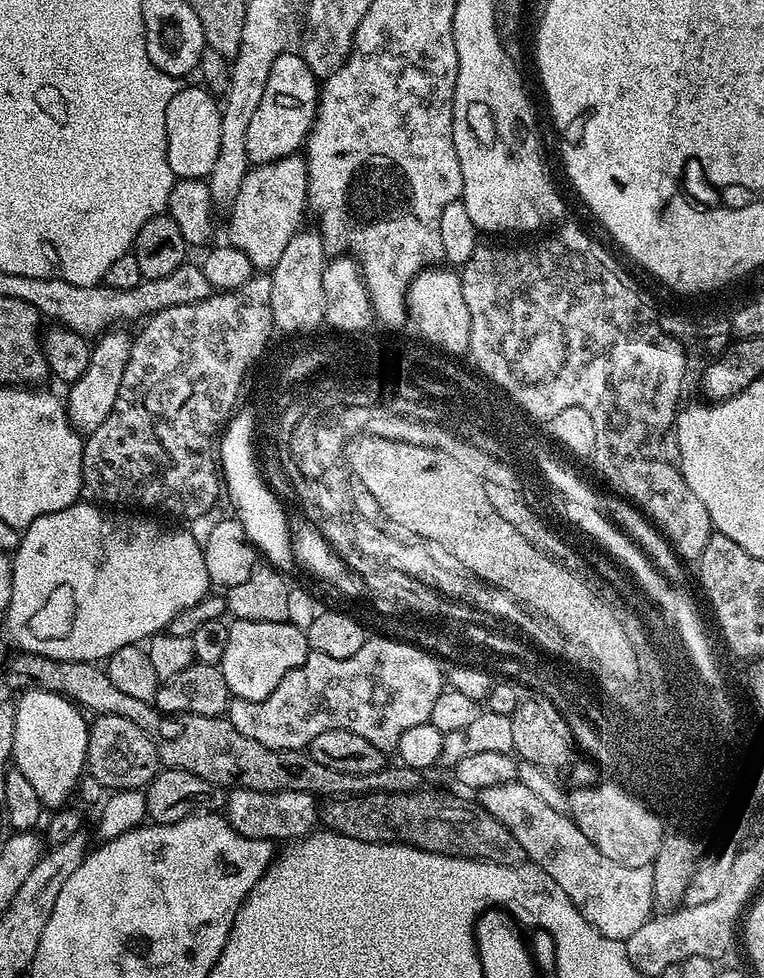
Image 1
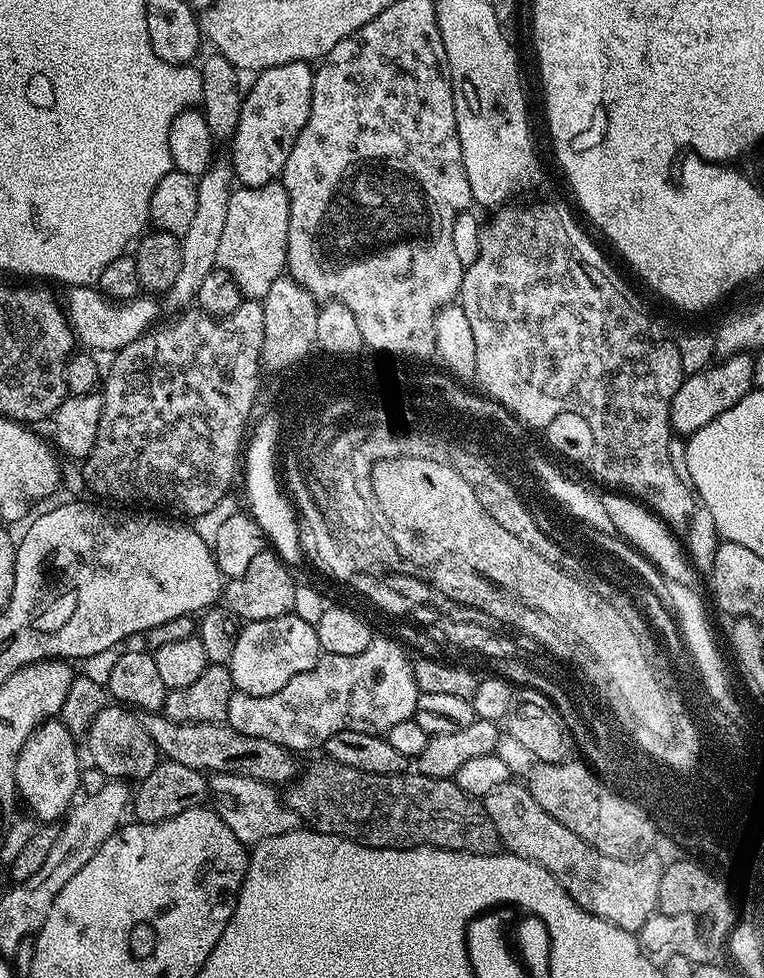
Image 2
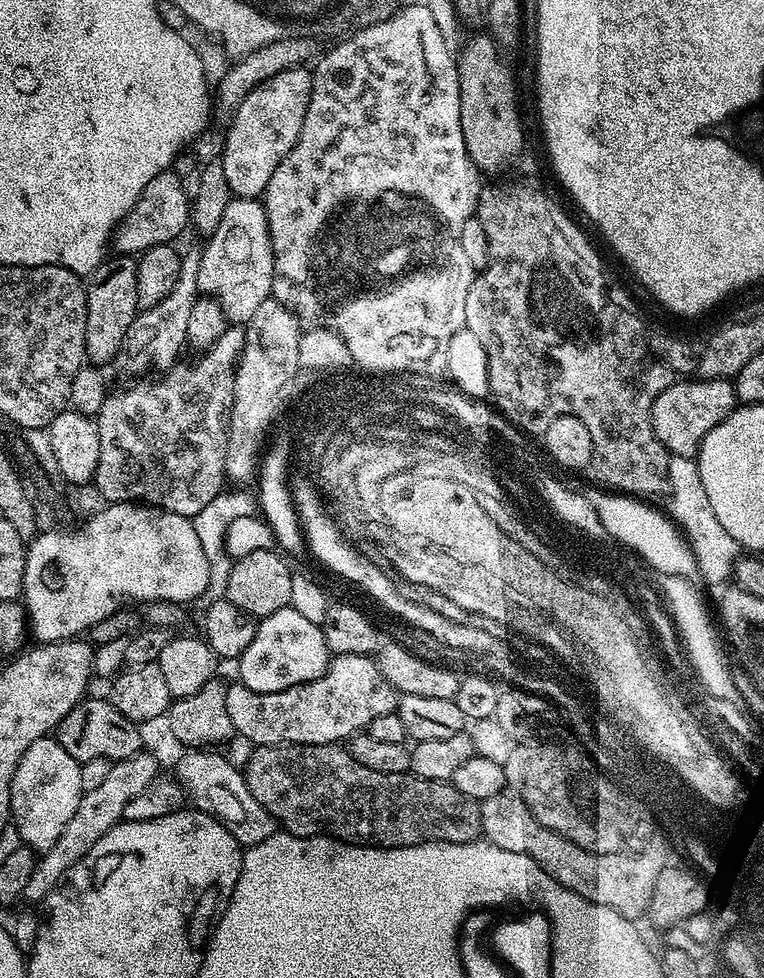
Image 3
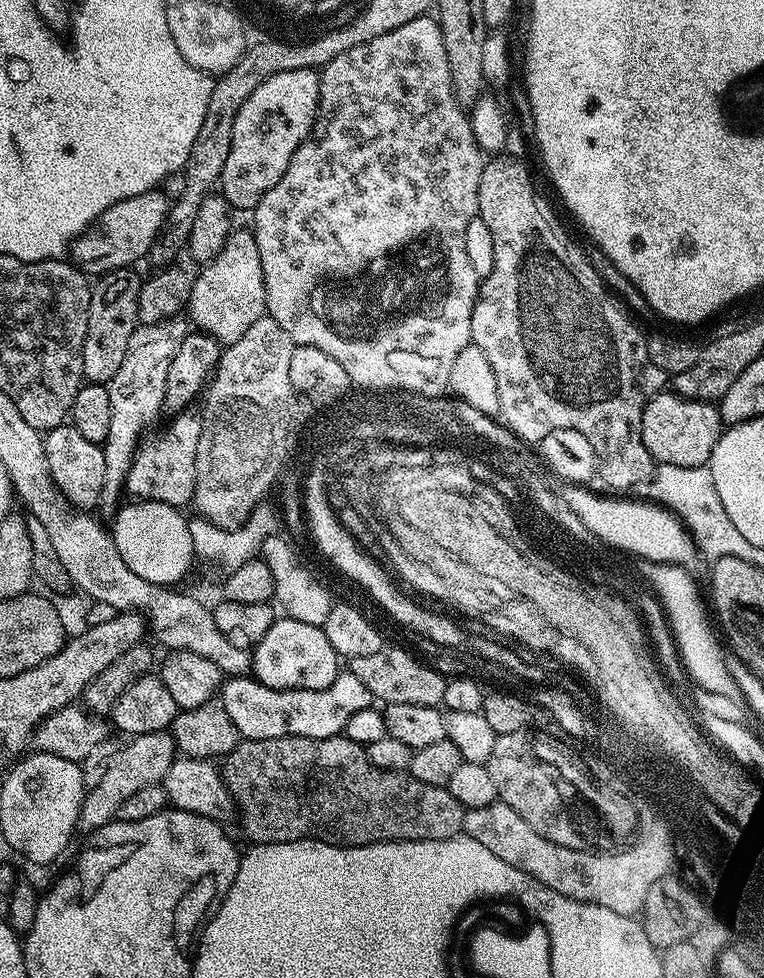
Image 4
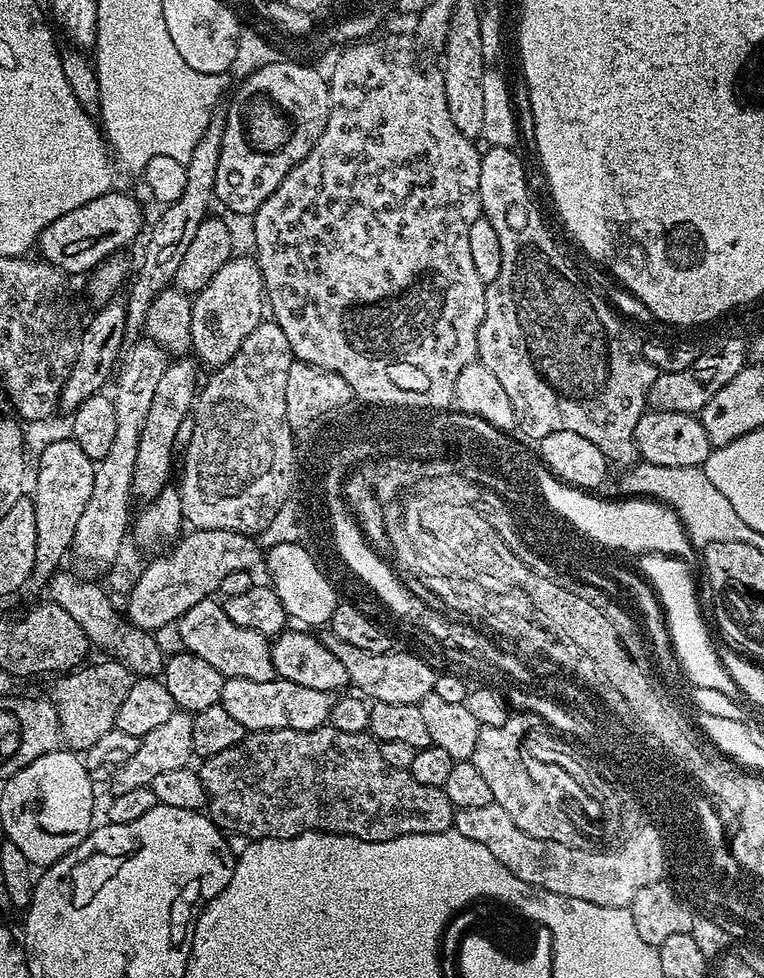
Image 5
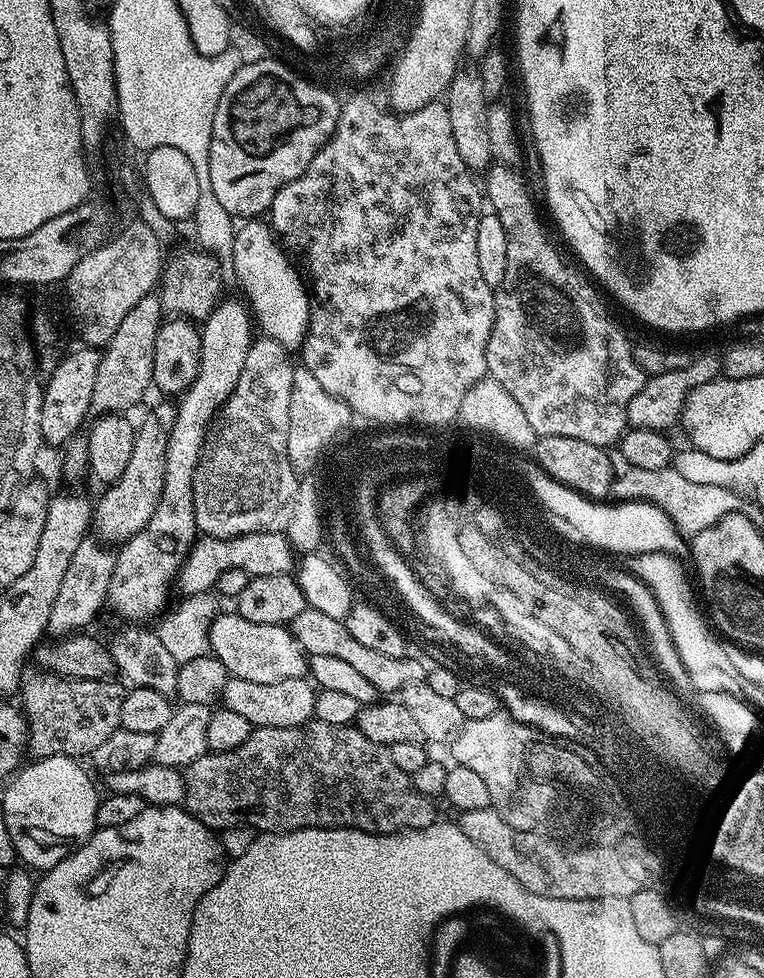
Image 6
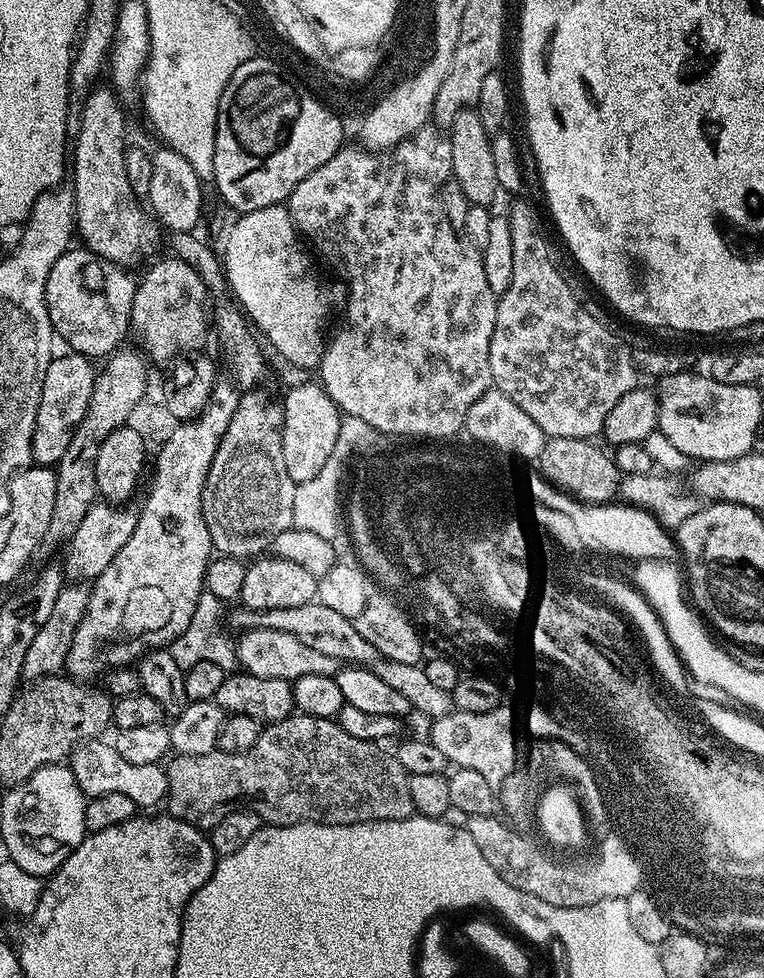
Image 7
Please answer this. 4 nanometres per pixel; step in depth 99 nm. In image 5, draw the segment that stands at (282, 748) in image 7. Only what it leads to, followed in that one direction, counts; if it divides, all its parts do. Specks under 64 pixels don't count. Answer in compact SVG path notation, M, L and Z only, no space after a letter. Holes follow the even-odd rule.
M331 726L315 728L314 730L270 730L269 732L248 732L238 746L230 746L230 750L222 750L222 754L214 754L209 760L199 765L200 781L206 797L206 812L221 830L229 833L237 832L240 836L248 836L249 841L265 840L266 838L294 838L304 832L337 832L340 836L353 836L359 840L370 842L386 842L399 836L414 834L438 834L447 832L454 824L454 809L450 798L446 798L443 788L422 786L422 782L414 782L408 770L398 770L386 766L380 749L381 741L367 731L346 734L346 730L338 730Z

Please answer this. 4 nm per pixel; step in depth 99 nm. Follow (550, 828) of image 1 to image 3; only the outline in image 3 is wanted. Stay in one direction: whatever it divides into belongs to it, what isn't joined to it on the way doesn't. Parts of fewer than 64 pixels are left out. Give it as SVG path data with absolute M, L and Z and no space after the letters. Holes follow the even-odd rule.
M511 790L479 801L479 806L480 831L487 843L502 850L510 850L514 854L526 854L534 858L534 862L538 862L538 866L546 870L550 878L566 886L566 890L574 890L574 894L598 906L606 906L633 922L641 919L640 908L644 907L644 901L650 898L651 887L646 884L642 887L635 886L638 876L634 872L637 871L634 871L634 866L622 850L604 850L600 854L594 854L582 850L582 846L574 846L574 842L562 838L562 834L542 826L542 822L538 822L534 814L530 814L520 795Z

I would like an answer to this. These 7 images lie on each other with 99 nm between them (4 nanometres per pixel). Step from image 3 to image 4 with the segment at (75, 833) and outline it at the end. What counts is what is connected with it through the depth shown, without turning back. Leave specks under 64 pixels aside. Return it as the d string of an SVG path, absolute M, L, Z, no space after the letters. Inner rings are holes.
M171 731L155 732L154 734L142 734L133 736L114 754L114 758L106 766L106 774L95 781L85 791L84 801L80 817L76 823L77 829L84 834L97 832L102 826L106 826L115 817L118 806L135 794L142 786L159 784L170 770L172 761L177 759L178 749L176 741L172 739Z

